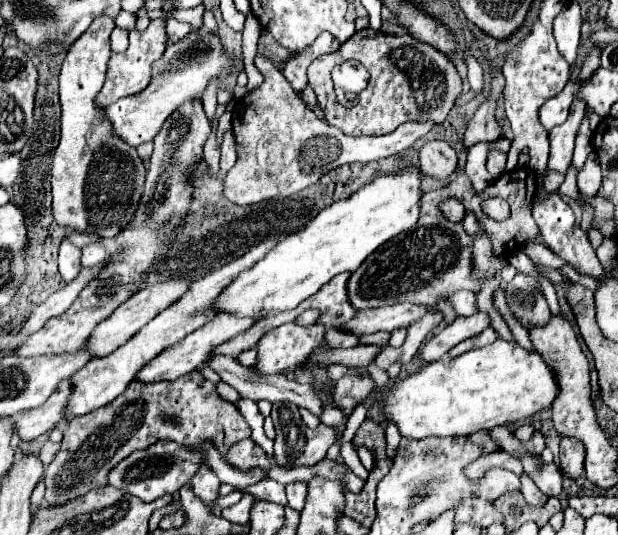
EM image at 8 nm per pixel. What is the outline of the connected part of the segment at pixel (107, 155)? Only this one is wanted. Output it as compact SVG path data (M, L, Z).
M110 16L96 18L66 54L60 70L62 136L52 160L52 212L56 222L102 238L114 238L132 220L146 176L136 148L112 134L112 124L104 116L104 110L96 106L96 96L106 76L112 28L114 20Z

